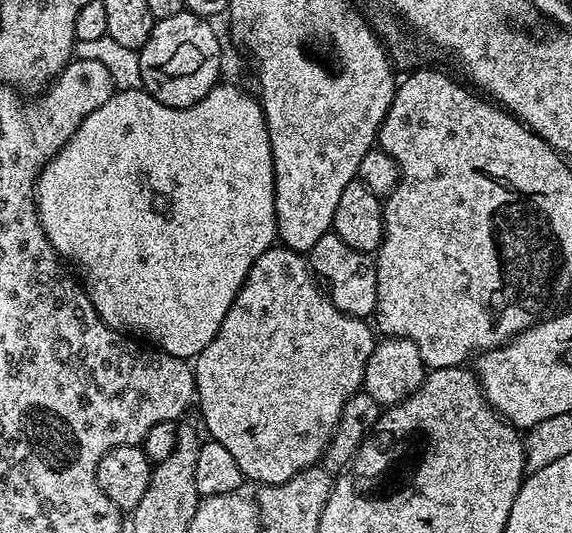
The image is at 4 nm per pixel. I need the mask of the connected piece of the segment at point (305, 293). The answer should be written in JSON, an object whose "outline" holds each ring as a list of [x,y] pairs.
{"outline":[[[278,244],[264,251],[256,260],[256,264],[252,264],[240,292],[236,292],[236,296],[228,308],[228,316],[224,316],[224,320],[220,324],[220,332],[216,332],[216,336],[212,336],[212,344],[208,344],[208,348],[204,348],[204,352],[200,352],[192,362],[196,402],[197,405],[202,405],[203,423],[201,422],[201,425],[204,430],[204,425],[206,425],[206,430],[210,433],[207,435],[213,441],[224,444],[224,448],[228,448],[229,454],[236,456],[236,464],[240,464],[240,472],[249,481],[251,478],[254,484],[264,486],[284,484],[288,480],[292,480],[292,476],[296,476],[301,470],[308,470],[312,466],[319,465],[320,459],[326,453],[326,445],[330,443],[331,436],[338,429],[344,404],[353,394],[362,390],[364,368],[368,364],[368,356],[372,356],[376,341],[375,331],[373,329],[370,331],[366,325],[367,323],[363,319],[348,316],[330,303],[329,298],[320,289],[307,259],[299,251],[288,250],[285,246]]]}

